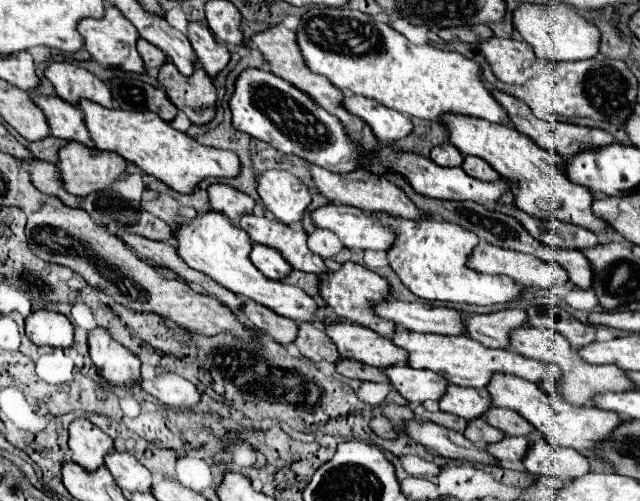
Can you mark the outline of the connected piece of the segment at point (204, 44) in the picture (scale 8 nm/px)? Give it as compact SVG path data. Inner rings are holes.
M191 22L187 28L189 42L193 44L193 50L197 54L197 60L201 62L203 70L209 78L215 78L227 64L229 64L229 50L223 42L215 38L213 32L201 22Z

